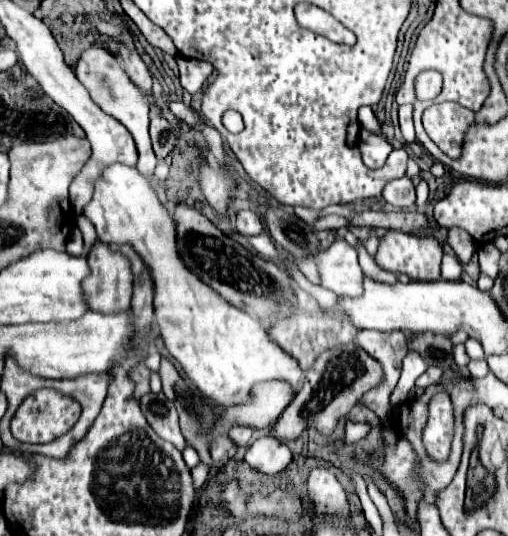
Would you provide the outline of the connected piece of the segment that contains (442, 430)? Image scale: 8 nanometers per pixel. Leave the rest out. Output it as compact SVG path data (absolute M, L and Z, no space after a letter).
M438 391L428 403L428 421L422 429L424 447L430 459L448 461L454 437L452 399L446 391Z

